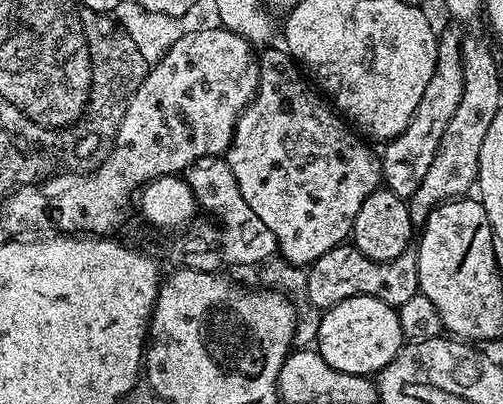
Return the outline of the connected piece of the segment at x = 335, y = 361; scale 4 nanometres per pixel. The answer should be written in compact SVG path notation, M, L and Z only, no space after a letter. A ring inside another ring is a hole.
M352 296L321 315L317 353L333 370L349 374L377 375L404 345L398 311L372 296Z

